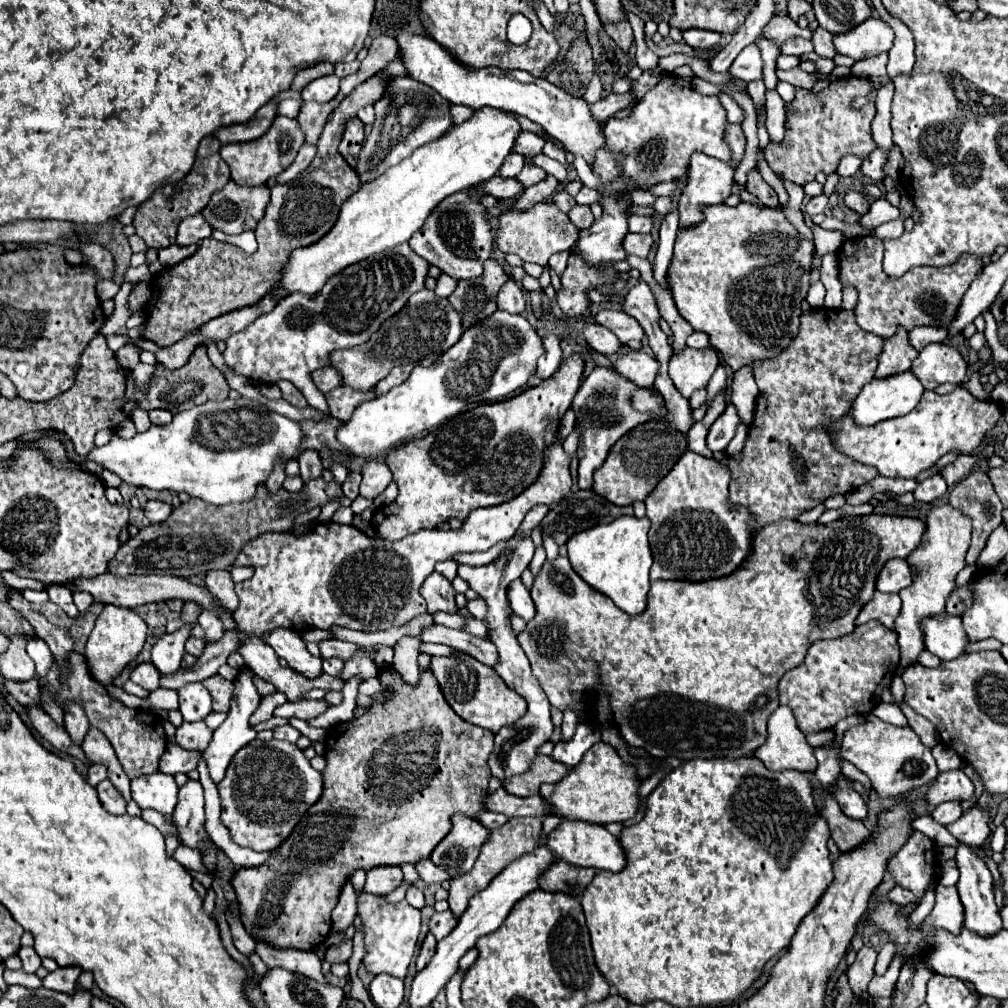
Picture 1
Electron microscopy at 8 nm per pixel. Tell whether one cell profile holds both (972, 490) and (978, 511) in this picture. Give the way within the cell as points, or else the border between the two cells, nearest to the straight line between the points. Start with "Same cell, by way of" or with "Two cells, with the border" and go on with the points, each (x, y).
Same cell, by way of (971, 501)

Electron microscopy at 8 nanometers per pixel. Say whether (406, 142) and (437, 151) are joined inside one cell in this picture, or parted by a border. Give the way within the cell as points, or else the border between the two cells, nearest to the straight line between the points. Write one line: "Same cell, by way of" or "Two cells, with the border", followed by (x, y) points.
Two cells, with the border (402, 162), (402, 160), (408, 159), (418, 148), (423, 147), (424, 144), (432, 143), (434, 140), (439, 140), (440, 136), (445, 136), (447, 134)

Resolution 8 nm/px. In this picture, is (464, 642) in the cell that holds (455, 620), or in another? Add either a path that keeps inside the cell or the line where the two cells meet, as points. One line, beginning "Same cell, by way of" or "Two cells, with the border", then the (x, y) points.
Two cells, with the border (435, 625), (445, 626), (448, 628), (458, 630), (464, 629)

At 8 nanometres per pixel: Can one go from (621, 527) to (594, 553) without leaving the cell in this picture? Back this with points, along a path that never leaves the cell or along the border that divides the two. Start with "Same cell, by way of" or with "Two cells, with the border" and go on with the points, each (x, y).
Same cell, by way of (609, 534), (602, 548)

